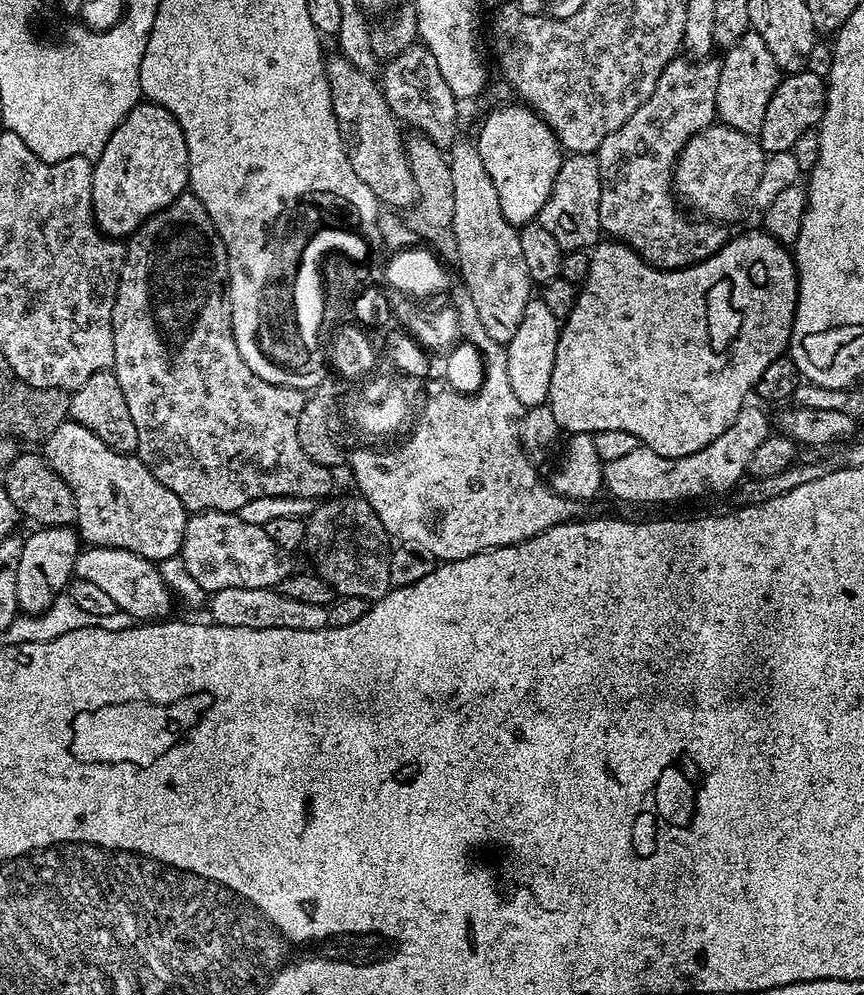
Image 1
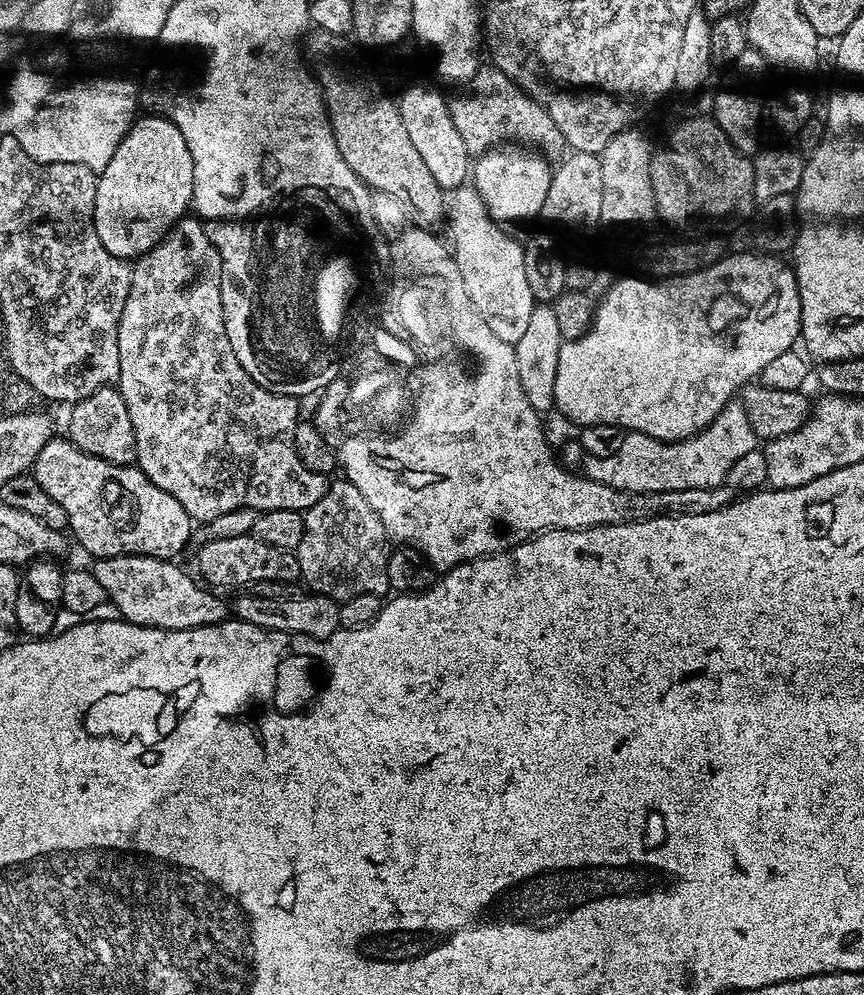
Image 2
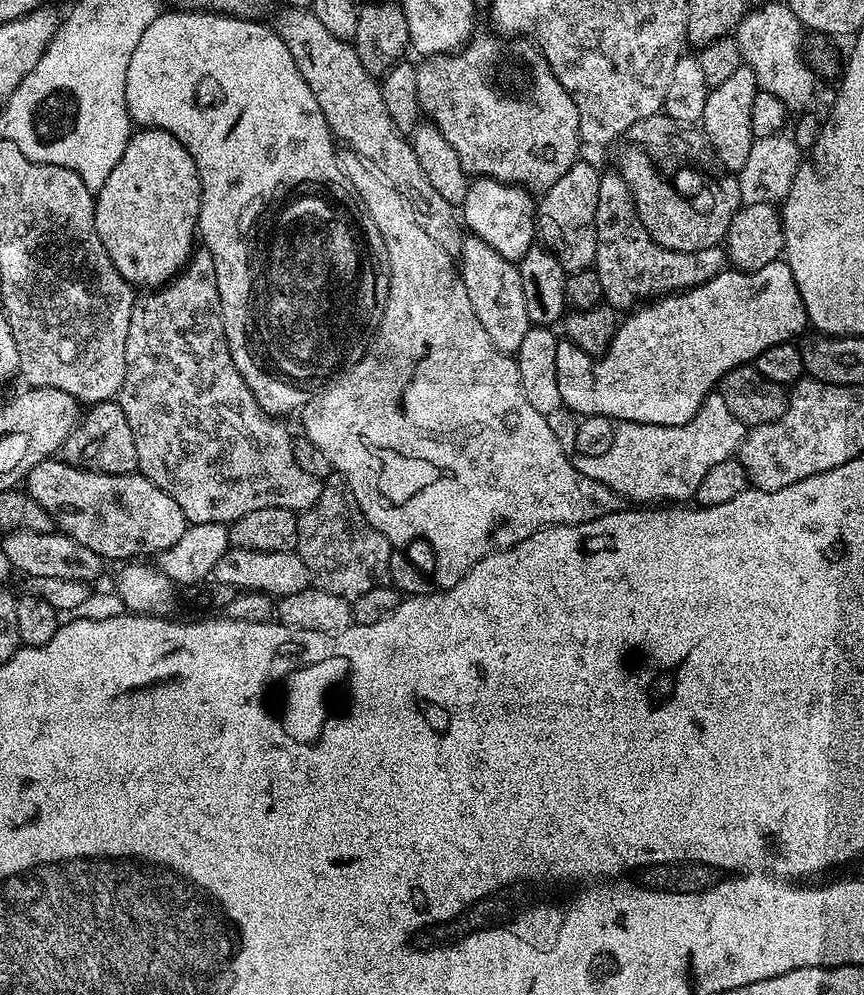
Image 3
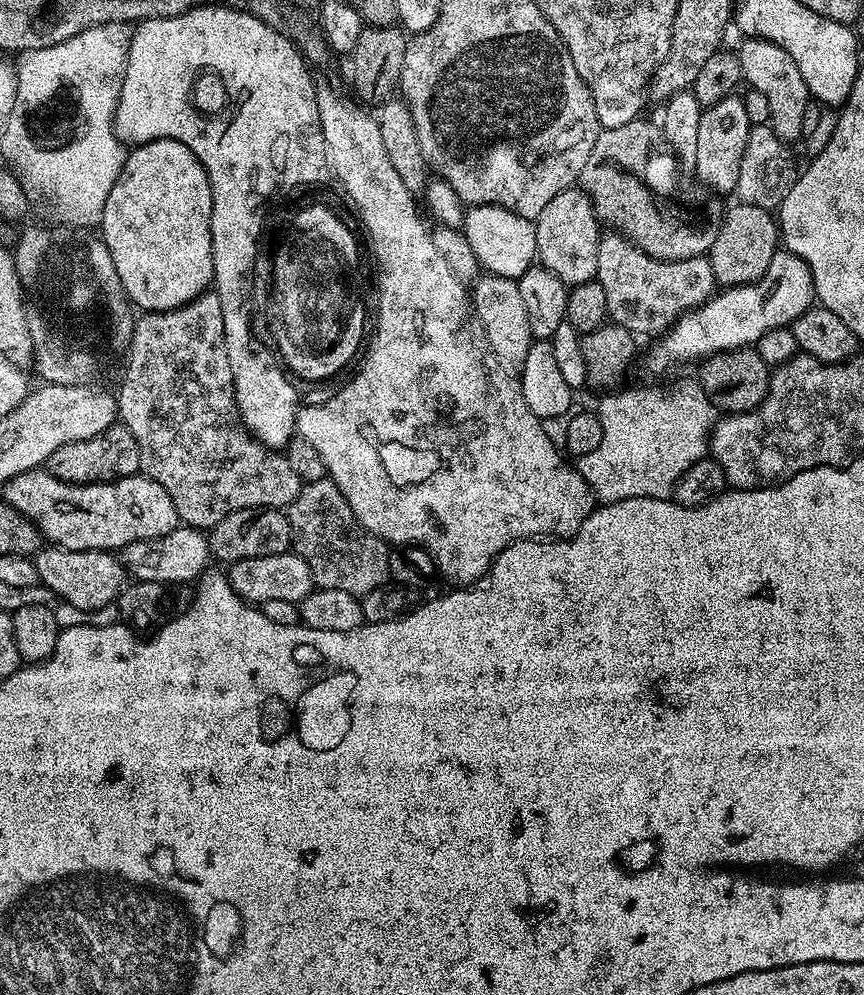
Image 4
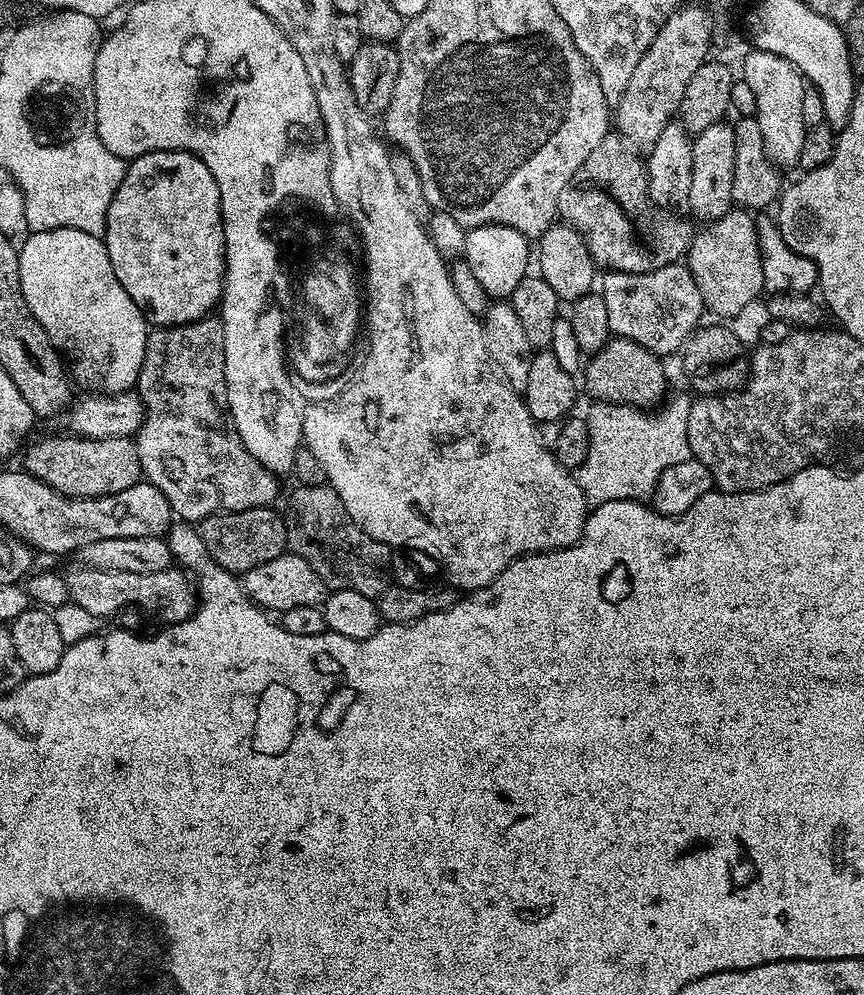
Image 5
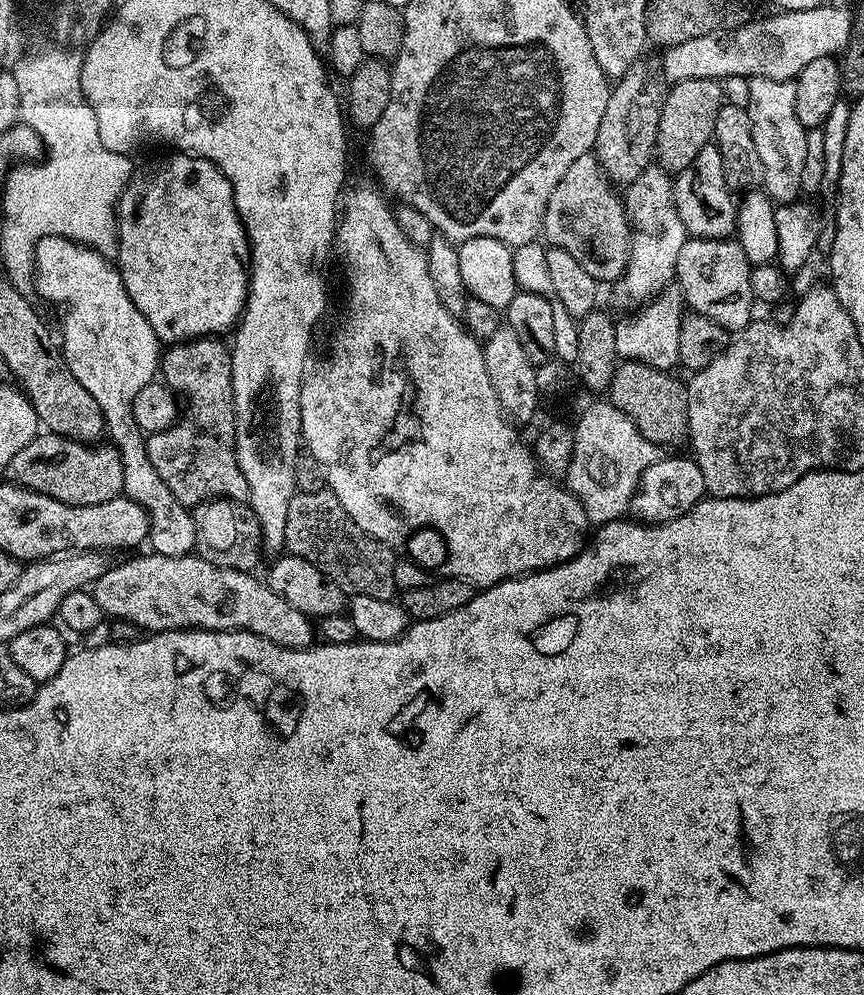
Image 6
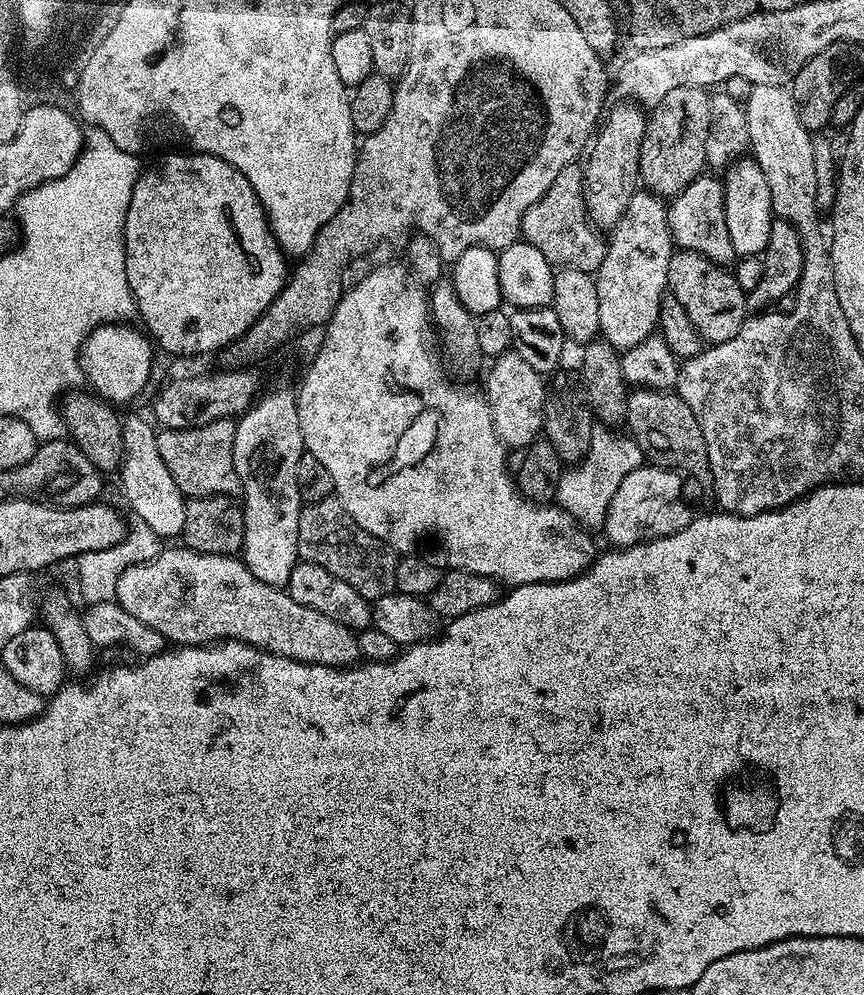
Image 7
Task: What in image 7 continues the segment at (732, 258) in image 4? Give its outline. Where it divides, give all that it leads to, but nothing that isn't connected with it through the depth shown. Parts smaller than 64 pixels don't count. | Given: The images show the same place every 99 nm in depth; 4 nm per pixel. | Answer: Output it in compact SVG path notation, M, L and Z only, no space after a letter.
M673 251L668 271L668 292L682 302L694 330L698 330L701 341L709 345L730 342L749 315L746 293L742 286L738 286L735 271L710 262L710 258L697 252Z

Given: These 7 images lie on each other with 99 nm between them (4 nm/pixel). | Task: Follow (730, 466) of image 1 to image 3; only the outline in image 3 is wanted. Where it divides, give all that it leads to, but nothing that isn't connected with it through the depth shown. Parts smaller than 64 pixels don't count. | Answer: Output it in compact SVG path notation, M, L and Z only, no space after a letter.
M713 392L704 397L698 414L690 422L683 423L682 426L662 426L625 420L616 424L614 443L610 450L606 450L606 454L598 454L594 458L576 456L574 463L579 472L586 474L586 478L602 482L602 486L614 490L616 495L625 501L639 502L644 506L653 502L686 502L695 497L699 483L706 478L711 467L731 459L739 451L745 435L746 426L730 412L720 393Z

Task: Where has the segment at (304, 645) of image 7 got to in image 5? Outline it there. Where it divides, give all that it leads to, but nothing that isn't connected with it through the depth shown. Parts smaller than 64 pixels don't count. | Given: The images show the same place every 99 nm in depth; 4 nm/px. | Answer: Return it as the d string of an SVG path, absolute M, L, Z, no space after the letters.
M87 566L75 567L69 570L68 576L63 577L64 585L68 587L68 599L90 614L109 618L115 612L137 604L138 607L153 612L158 619L164 620L160 622L175 622L185 620L198 607L198 592L193 581L176 566L158 570L154 574L122 574L100 572L97 568Z

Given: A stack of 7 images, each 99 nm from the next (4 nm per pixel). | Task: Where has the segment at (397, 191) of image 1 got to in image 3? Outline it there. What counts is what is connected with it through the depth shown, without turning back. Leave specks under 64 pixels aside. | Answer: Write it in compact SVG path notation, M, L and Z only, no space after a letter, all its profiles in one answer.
M311 7L282 8L274 21L276 33L282 42L286 42L286 50L290 50L294 66L298 66L298 74L302 74L302 78L306 78L306 86L310 86L310 94L314 94L318 106L322 106L322 114L333 137L392 183L405 204L412 207L418 226L422 226L422 230L426 230L442 250L449 254L459 253L466 228L458 215L457 205L446 202L446 198L442 198L426 178L422 165L418 163L418 154L414 154L412 149L411 139L396 128L382 102L377 77L358 62L358 54L349 41L334 38L334 34L314 18Z

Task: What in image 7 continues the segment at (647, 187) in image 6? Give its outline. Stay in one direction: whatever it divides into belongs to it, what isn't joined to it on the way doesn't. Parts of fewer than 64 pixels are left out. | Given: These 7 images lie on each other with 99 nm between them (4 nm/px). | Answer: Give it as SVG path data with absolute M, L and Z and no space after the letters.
M637 190L616 227L611 229L608 249L599 270L594 273L598 286L598 322L600 336L617 350L638 346L647 336L657 331L660 322L660 300L668 292L668 271L674 251L668 210L665 201L647 190Z

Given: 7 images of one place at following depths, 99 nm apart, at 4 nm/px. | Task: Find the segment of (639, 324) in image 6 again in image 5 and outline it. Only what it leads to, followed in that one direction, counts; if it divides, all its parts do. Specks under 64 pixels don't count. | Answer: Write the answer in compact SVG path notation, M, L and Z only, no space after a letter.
M687 263L667 264L658 270L649 272L613 272L605 271L602 276L602 295L606 302L606 310L610 314L609 333L613 337L630 338L630 342L638 342L638 346L646 346L654 355L667 358L671 352L679 353L687 344L689 337L701 327L700 315L705 315L704 299L698 290L698 282L694 282L694 274Z

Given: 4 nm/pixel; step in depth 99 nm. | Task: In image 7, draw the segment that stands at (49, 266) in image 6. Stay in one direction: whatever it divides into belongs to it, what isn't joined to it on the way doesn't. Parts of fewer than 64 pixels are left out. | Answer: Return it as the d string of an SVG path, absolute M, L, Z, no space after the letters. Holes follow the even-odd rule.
M106 324L96 328L87 337L80 352L80 367L84 372L87 383L94 386L93 391L112 404L128 402L136 397L147 384L152 372L152 348L151 339L141 330L134 329L130 324ZM126 416L123 419L123 462L118 472L122 480L124 494L143 524L150 526L156 536L167 540L172 536L179 537L185 526L185 506L187 497L178 489L178 484L171 477L166 462L159 453L157 429L149 420L140 416Z

